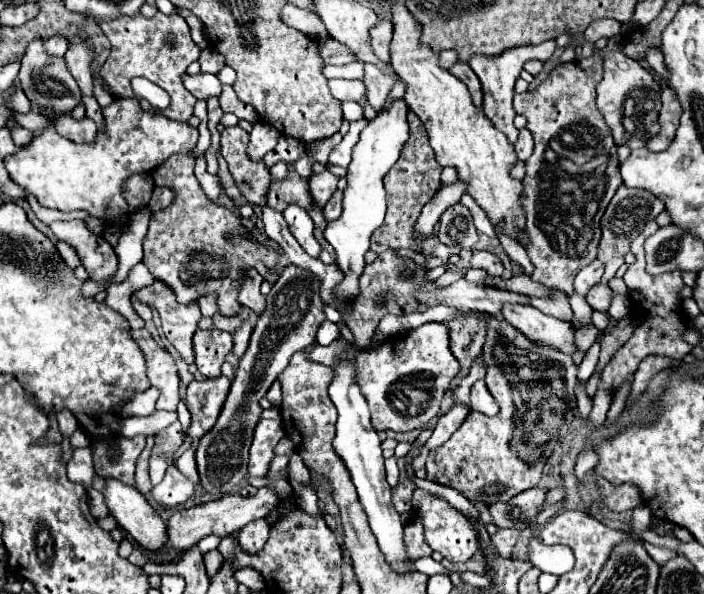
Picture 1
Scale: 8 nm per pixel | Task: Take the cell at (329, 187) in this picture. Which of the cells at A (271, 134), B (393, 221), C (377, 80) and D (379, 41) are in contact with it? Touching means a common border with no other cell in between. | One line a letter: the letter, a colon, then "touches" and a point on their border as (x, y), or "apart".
A: apart
B: apart
C: apart
D: apart

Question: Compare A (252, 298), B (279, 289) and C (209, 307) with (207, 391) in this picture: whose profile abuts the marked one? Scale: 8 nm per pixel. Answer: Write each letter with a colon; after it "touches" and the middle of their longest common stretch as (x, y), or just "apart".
A: apart
B: touches (219, 412)
C: apart

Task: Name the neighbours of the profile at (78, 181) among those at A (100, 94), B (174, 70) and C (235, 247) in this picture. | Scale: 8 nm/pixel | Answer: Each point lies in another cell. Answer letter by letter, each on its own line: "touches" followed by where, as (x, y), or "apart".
A: touches (109, 104)
B: touches (172, 119)
C: touches (168, 159)

